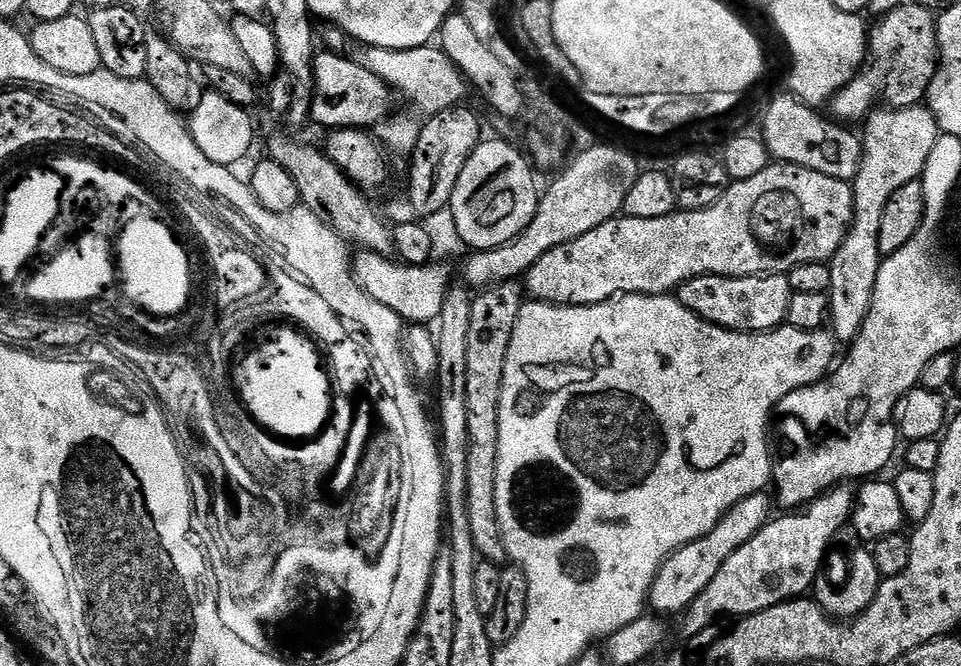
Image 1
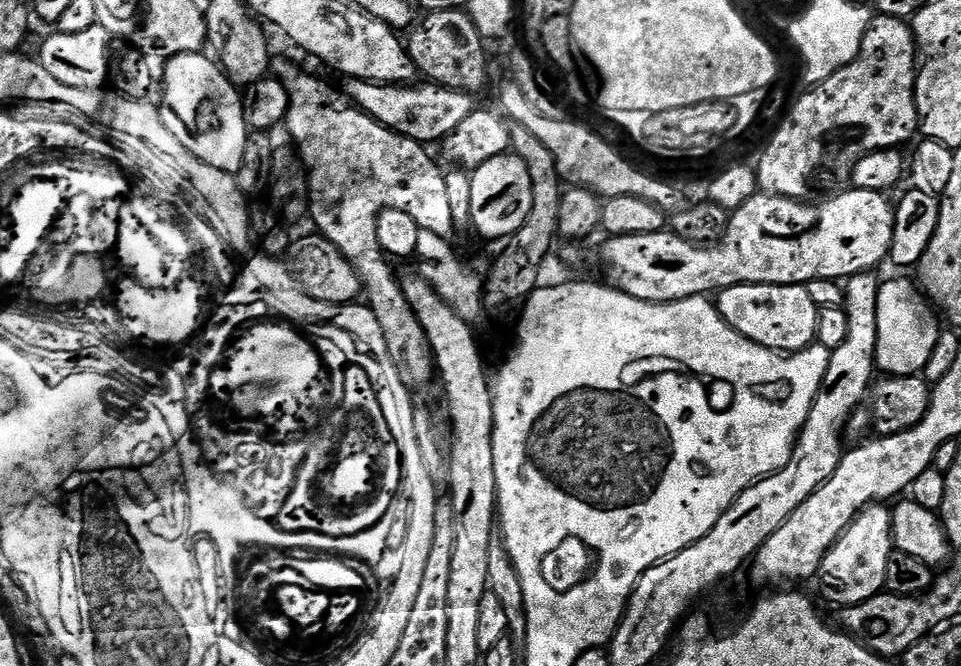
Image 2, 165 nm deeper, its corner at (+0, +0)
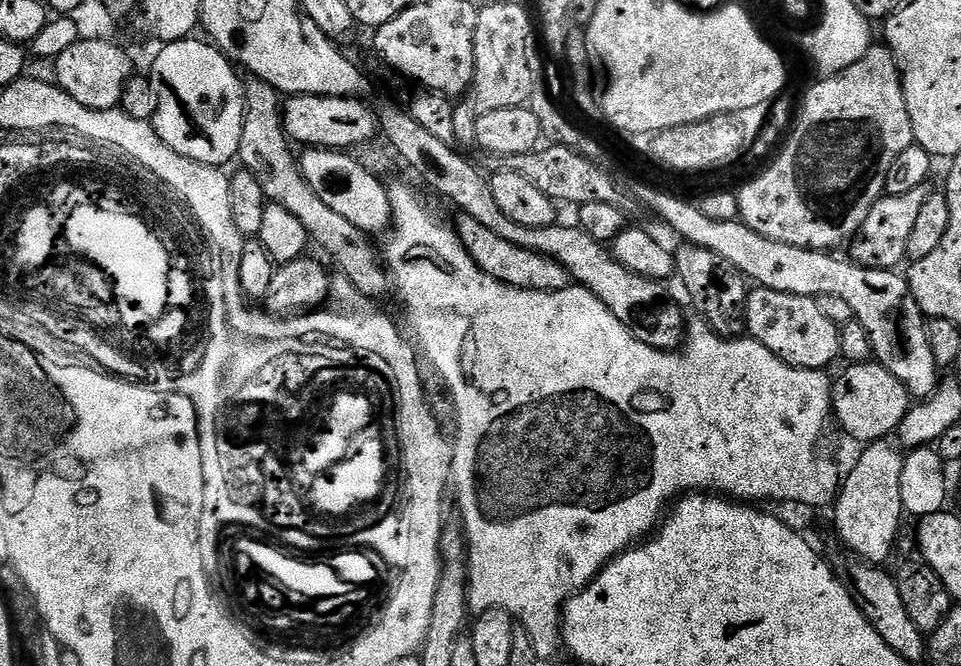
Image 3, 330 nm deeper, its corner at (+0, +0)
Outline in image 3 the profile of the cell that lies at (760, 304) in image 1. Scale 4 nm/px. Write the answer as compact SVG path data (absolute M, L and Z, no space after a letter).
M753 287L744 305L746 332L782 362L795 368L831 369L835 360L841 359L840 329L830 318L822 315L818 302L811 296L783 293L763 287Z

